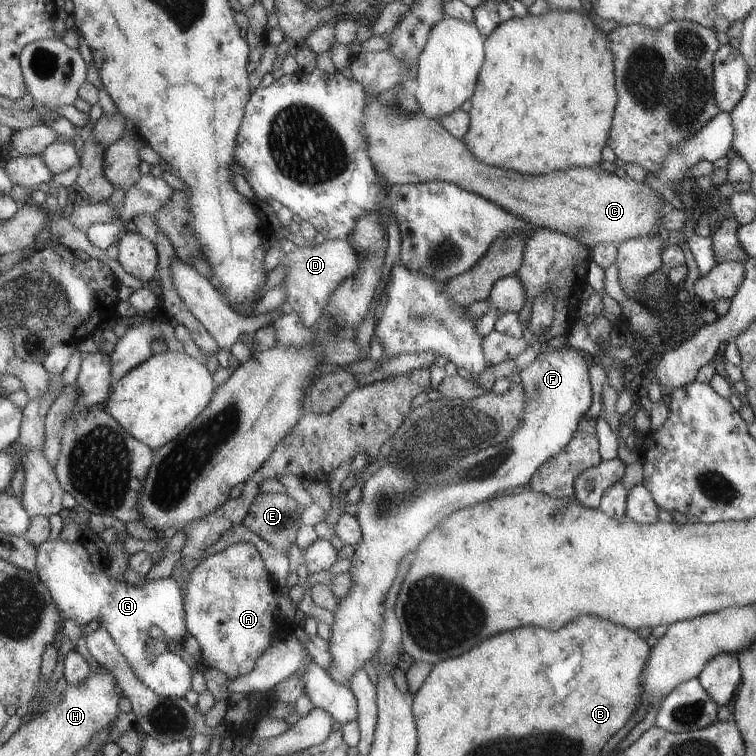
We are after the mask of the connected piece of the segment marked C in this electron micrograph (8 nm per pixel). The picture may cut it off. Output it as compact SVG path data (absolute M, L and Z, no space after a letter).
M392 87L379 95L368 95L367 104L370 108L370 122L364 122L366 126L364 130L368 130L368 142L372 142L370 160L388 186L448 181L463 187L466 191L491 199L498 206L524 217L535 227L548 227L568 236L578 235L588 248L603 242L615 242L619 246L620 243L636 237L655 237L664 232L659 230L663 214L669 212L674 205L679 205L678 202L669 202L659 192L641 182L633 181L628 177L624 180L620 179L616 174L601 167L576 166L543 175L529 175L480 162L463 139L457 139L443 123L436 119L429 119L423 113L423 108L415 97L414 91Z

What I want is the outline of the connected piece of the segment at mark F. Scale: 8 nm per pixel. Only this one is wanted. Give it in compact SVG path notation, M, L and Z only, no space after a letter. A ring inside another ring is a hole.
M547 347L530 366L518 373L519 384L527 395L527 405L522 425L506 442L469 454L452 464L452 468L424 476L420 474L416 478L418 484L409 483L411 474L393 463L392 457L388 460L383 457L384 464L361 488L356 518L362 536L350 557L352 584L333 612L331 636L327 639L331 663L326 672L334 682L349 686L354 673L366 664L366 660L378 654L383 640L386 598L395 578L399 576L399 566L404 557L414 554L418 544L438 526L438 522L458 508L487 501L508 488L528 487L530 478L539 470L539 466L574 438L582 416L593 403L588 360L570 348Z

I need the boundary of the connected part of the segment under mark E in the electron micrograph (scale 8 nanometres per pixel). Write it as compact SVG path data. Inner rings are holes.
M258 493L244 515L241 524L259 535L265 542L278 552L288 553L292 541L296 540L296 532L303 525L301 523L302 512L306 508L288 493Z

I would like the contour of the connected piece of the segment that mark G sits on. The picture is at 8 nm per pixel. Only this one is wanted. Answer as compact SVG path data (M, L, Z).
M60 538L48 539L38 546L36 573L49 588L62 616L65 620L72 619L82 629L87 629L88 624L96 620L114 639L138 681L161 697L184 699L193 681L190 666L172 652L164 651L156 655L148 650L148 629L153 624L162 628L166 638L178 643L178 647L189 636L180 583L172 577L152 578L148 573L138 583L126 581L123 575L110 578L102 568L92 564L82 540L66 542Z

